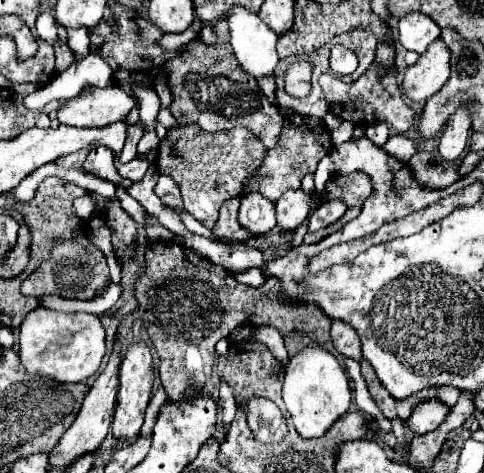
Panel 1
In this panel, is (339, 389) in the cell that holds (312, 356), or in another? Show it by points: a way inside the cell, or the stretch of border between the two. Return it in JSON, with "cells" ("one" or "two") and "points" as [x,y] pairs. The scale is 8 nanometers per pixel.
{"cells":"one","points":[[321,377]]}

